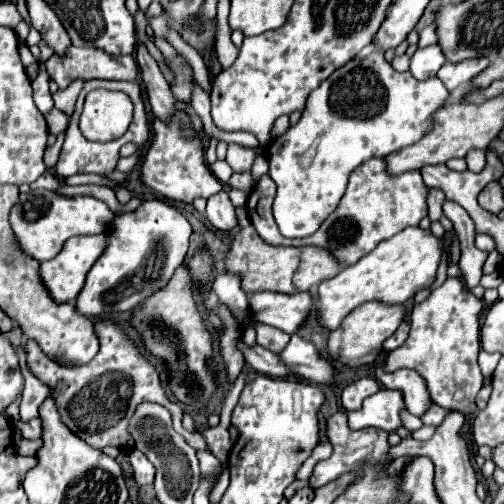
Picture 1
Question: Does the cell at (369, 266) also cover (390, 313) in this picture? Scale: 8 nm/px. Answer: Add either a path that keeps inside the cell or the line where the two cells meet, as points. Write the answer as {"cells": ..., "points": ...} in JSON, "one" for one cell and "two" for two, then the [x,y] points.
{"cells":"two","points":[[330,331],[336,330],[353,310],[367,302],[405,303]]}

